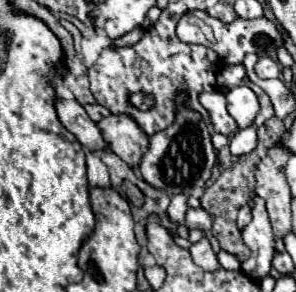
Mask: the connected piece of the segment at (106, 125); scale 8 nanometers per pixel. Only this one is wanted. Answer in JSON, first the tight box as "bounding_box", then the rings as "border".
{"bounding_box":[97,115,149,167],"border":[[[109,115],[97,125],[107,143],[107,149],[135,167],[149,145],[149,137],[139,129],[139,125],[129,115]]]}

